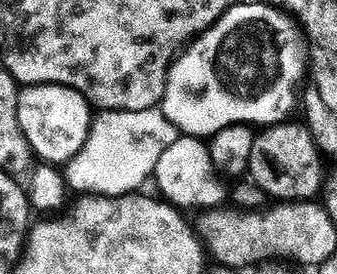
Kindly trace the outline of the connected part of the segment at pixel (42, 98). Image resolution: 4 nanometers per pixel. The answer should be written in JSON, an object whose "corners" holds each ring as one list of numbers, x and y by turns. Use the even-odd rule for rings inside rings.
{"corners":[[27,84,19,87,16,118,31,151,47,165,60,166,67,162,84,144,92,110,76,90,63,84]]}

